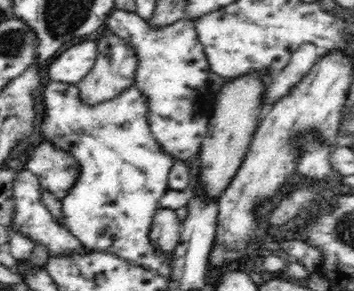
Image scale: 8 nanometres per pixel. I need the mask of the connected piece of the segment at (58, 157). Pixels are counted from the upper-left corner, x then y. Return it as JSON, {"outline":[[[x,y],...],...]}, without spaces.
{"outline":[[[41,143],[26,161],[25,168],[37,175],[42,188],[61,200],[76,183],[80,166],[69,153]]]}

